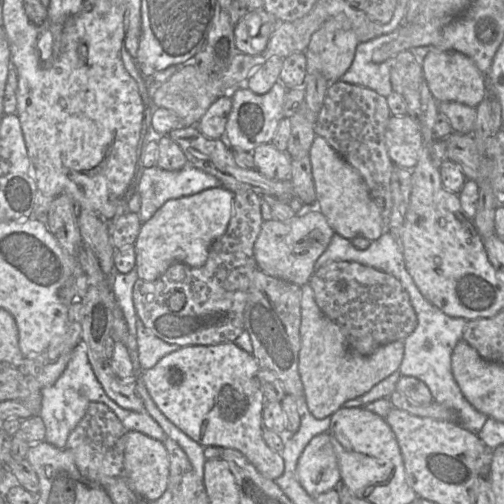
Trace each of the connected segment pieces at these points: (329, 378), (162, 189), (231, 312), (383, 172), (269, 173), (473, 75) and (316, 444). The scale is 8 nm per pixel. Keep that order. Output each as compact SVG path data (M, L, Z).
M309 283L301 286L301 324L298 369L310 413L317 419L331 417L343 404L368 392L398 371L404 355L402 340L378 347L370 355L354 351L343 330L318 307Z
M187 161L176 171L168 171L157 165L143 170L138 191L141 199L139 219L148 221L168 200L194 195L204 190L222 186L220 180Z
M253 191L234 193L227 229L211 245L203 266L191 267L175 262L154 281L138 278L133 286L136 315L155 336L184 347L235 342L241 335L245 330L244 310L248 295L241 290L227 291L223 283L233 269L258 267L253 247L263 223L260 205L261 196Z
M335 81L329 84L315 123L316 135L323 137L362 176L385 221L391 215L393 203L390 181L394 164L388 156L384 137L391 115L385 97L363 86Z
M264 143L253 152L255 169L270 180L291 179L291 159L286 152L277 150L272 144Z
M430 49L422 60L424 80L437 102L458 102L473 108L488 96L486 77L468 56L457 51Z
M327 432L314 436L307 444L296 471L300 484L312 498L341 484L337 455Z

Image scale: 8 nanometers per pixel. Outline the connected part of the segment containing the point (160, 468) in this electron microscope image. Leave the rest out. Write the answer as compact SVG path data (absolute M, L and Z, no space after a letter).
M139 431L126 434L124 468L129 487L147 502L161 497L168 487L170 461L164 444Z

